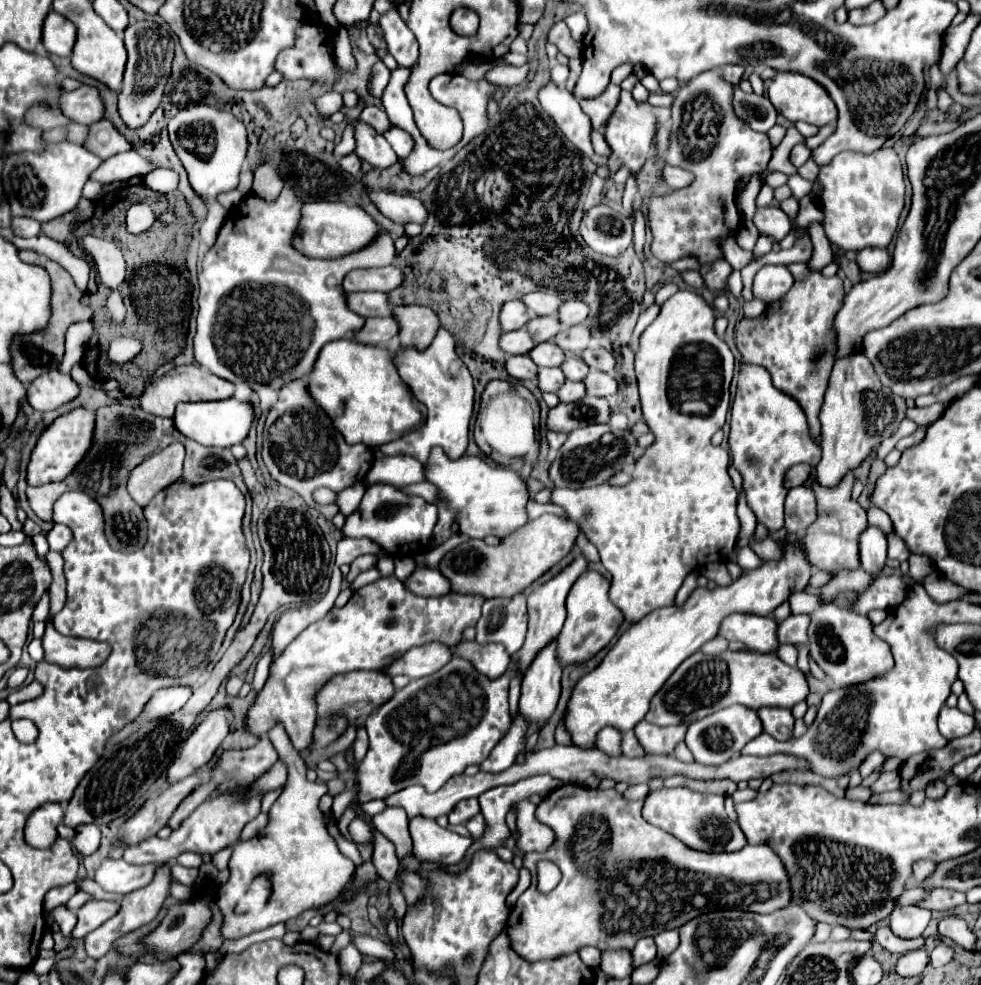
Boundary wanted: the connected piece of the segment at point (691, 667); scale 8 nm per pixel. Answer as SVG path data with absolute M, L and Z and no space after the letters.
M702 651L688 657L652 697L646 721L654 725L690 725L724 707L744 705L758 711L760 707L788 707L808 697L808 681L798 667L788 667L776 655L758 651L726 651L716 657Z

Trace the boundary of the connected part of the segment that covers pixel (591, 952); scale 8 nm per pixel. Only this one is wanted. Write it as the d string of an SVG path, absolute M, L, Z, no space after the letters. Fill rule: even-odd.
M584 947L584 949L580 949L578 953L580 953L582 961L584 961L588 967L592 967L592 969L598 969L598 967L600 967L600 957L602 957L602 951L600 951L600 949L596 949L596 947Z

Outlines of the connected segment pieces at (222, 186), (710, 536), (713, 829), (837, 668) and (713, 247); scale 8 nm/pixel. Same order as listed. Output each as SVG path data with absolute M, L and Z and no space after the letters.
M196 103L172 117L168 123L168 133L172 147L186 167L190 183L198 195L202 195L206 201L212 201L218 193L238 187L238 175L246 159L248 139L244 123L232 113L216 109L208 103Z
M682 289L678 293L674 293L660 309L660 315L654 319L654 323L650 327L646 327L646 331L640 335L638 341L638 351L636 351L636 377L638 377L638 387L640 387L640 401L642 401L642 415L644 421L648 423L650 431L656 435L654 445L650 445L646 449L646 453L636 461L636 469L634 469L634 481L628 483L626 487L608 487L608 485L600 485L600 487L590 487L590 489L554 489L550 495L550 503L562 507L568 517L576 523L580 523L580 527L584 529L584 535L598 547L600 557L602 557L602 565L606 567L606 571L612 575L612 587L610 587L610 601L624 613L626 621L636 623L642 617L646 617L648 613L660 609L660 607L668 607L674 605L674 595L680 589L682 581L686 579L686 575L690 571L696 571L708 563L724 563L728 561L736 539L738 539L738 531L740 531L740 521L736 515L736 489L732 487L732 479L728 475L728 465L730 465L730 455L722 449L722 447L714 447L710 443L712 435L722 429L726 415L728 415L728 405L730 405L730 381L732 381L732 373L734 373L734 355L730 351L730 347L716 335L714 331L714 307L698 293Z
M686 787L676 789L660 789L652 791L646 801L642 815L648 823L672 833L684 845L696 851L740 851L746 845L746 837L736 821L728 819L724 811L724 797L722 795L706 795L694 793Z
M806 591L792 593L790 607L792 607L792 613L808 613L812 617L812 623L808 627L810 657L820 665L820 669L826 675L830 675L836 681L838 687L866 681L892 667L890 647L880 637L874 635L872 623L868 617L856 615L832 603L822 603L818 595L812 595Z
M712 69L682 85L674 99L666 163L692 171L696 181L666 197L654 197L650 203L652 253L660 261L670 263L684 255L696 255L700 263L722 259L718 237L740 227L734 185L742 175L764 171L772 157L768 135L752 131L734 113L724 111L724 95L732 95L732 89Z

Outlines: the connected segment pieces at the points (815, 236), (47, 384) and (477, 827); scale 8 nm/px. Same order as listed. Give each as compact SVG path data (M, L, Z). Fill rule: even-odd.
M811 222L807 230L814 247L808 266L810 269L821 270L832 262L831 243L826 237L823 227L818 222Z
M48 371L30 385L28 403L38 411L52 411L76 399L78 393L78 383L70 375L64 375L60 371Z
M478 813L476 817L472 817L472 819L466 823L466 827L468 827L468 831L472 833L472 839L478 841L478 837L484 835L484 817Z

